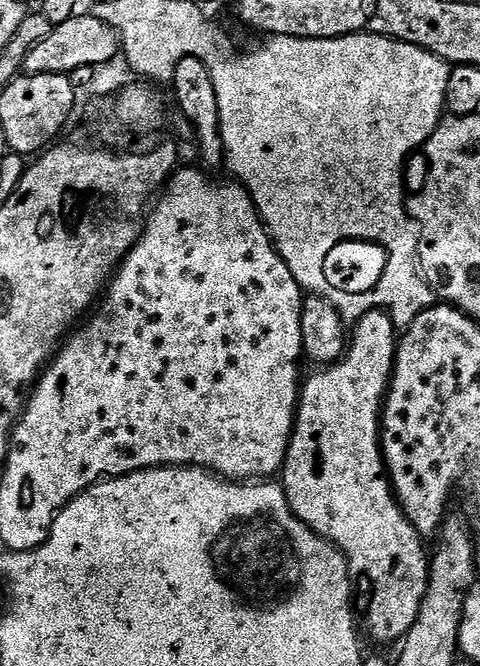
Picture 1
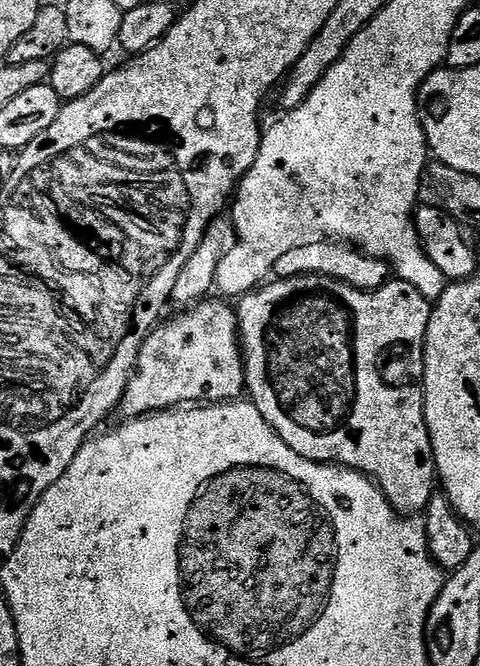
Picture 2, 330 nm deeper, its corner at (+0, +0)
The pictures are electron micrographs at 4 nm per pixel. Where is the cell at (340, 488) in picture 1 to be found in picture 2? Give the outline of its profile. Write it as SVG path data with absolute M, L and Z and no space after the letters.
M295 276L285 280L276 278L249 292L239 301L238 323L244 354L244 379L246 392L251 403L266 418L266 422L302 458L317 460L319 464L335 464L352 468L372 477L386 494L393 508L401 514L420 514L425 511L434 489L438 484L436 459L432 449L432 439L424 417L424 343L428 333L428 320L432 317L432 308L426 298L410 282L393 279L372 292L364 292L360 288L352 288L340 280L329 276Z

